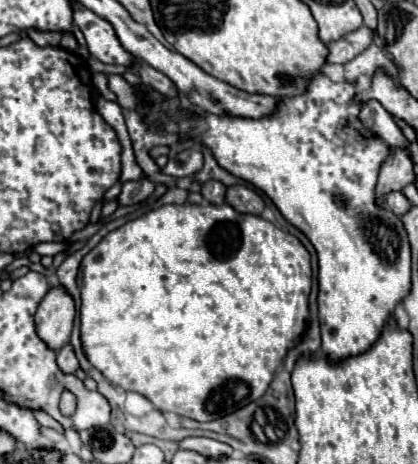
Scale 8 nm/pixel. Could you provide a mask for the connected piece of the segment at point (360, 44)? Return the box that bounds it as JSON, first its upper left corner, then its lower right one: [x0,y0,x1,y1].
[328,27,374,63]

